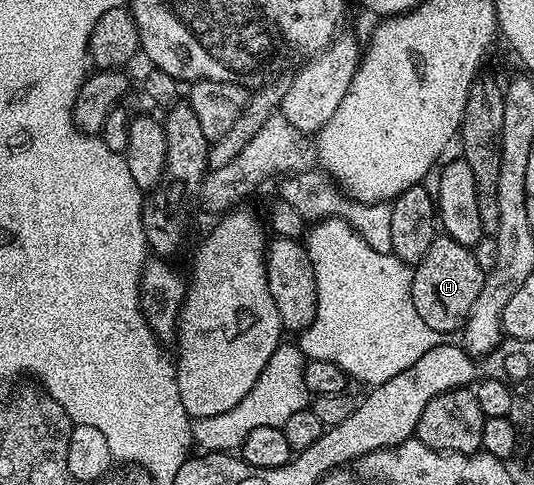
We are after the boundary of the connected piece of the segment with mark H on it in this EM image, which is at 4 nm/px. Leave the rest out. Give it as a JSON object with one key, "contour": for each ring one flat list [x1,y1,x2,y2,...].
{"contour":[[438,235,430,243,430,251,426,251,424,258,416,262,412,270,414,311,418,311,426,327,441,335,448,335,455,329,456,332,463,330,470,309,474,307,474,299,478,299,478,291,482,291,485,276,469,246]]}

